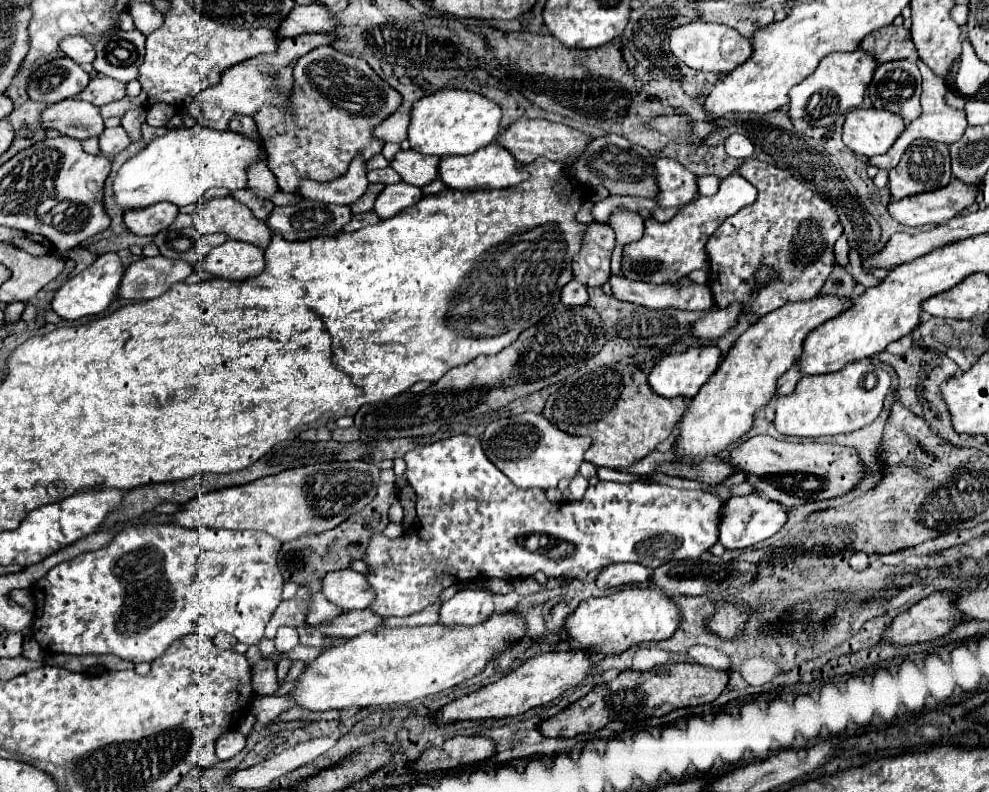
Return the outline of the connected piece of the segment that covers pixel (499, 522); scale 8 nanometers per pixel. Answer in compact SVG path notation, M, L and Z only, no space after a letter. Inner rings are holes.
M456 435L450 439L442 439L430 445L418 445L416 449L408 451L404 455L406 459L406 475L410 485L414 487L416 495L418 495L418 503L416 503L416 511L418 511L418 519L420 519L420 529L410 531L408 535L402 535L400 539L392 541L386 539L384 535L374 535L370 539L368 551L366 551L366 563L372 565L372 573L368 575L368 581L372 585L372 589L376 591L376 601L372 603L372 609L382 615L382 617L406 617L412 615L428 605L432 605L438 597L438 593L458 581L468 581L468 579L476 579L476 577L500 577L500 579L508 579L514 581L518 577L530 577L536 571L544 571L546 577L580 577L586 575L594 569L604 569L612 563L642 563L648 569L656 569L668 561L680 561L680 559L698 559L702 553L706 553L714 543L718 543L718 523L720 523L720 511L724 511L724 501L720 501L716 495L706 493L706 491L684 491L684 489L674 489L674 487L664 487L664 485L646 485L646 483L610 483L610 481L600 481L596 487L588 487L586 495L582 501L576 503L550 503L544 495L544 491L540 489L518 489L514 483L508 483L508 477L500 475L500 471L496 471L496 467L492 467L492 463L488 463L488 457L482 451L480 439L478 437L470 437L470 435ZM530 537L538 537L538 547L528 547Z

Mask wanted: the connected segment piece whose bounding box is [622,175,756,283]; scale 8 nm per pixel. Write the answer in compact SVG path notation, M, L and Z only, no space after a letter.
M728 175L720 181L718 193L712 197L696 197L692 203L684 205L670 221L660 223L654 217L646 219L646 229L642 239L628 243L622 253L622 275L632 281L648 283L678 283L694 269L706 269L708 257L704 245L708 237L724 223L724 219L736 215L736 211L752 205L756 201L756 187L748 183L742 175Z

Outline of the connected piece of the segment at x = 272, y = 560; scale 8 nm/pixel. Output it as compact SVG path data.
M146 523L138 527L128 527L120 535L112 539L108 547L102 547L98 551L82 553L66 563L60 563L52 567L46 577L38 579L32 585L34 601L36 601L36 617L34 617L34 639L42 647L44 653L64 653L64 655L116 655L130 663L152 663L164 651L170 647L172 641L188 635L188 633L202 633L208 637L214 637L216 633L228 633L234 635L238 641L246 645L254 645L264 637L264 627L272 619L276 607L280 605L280 593L284 579L278 569L278 551L282 543L278 539L272 539L270 535L264 535L262 531L226 531L226 529L206 529L206 527L180 527L174 523Z

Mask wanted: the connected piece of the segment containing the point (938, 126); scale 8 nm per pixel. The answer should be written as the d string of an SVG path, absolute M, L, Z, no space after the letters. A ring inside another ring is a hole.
M918 61L918 67L920 67L920 73L922 73L922 115L918 119L914 119L912 123L908 123L908 127L904 129L904 135L900 135L900 139L894 143L894 147L892 147L892 151L888 151L888 155L876 155L876 159L868 161L870 165L876 165L880 169L890 171L892 167L896 167L896 163L900 163L902 153L906 151L906 147L912 141L932 139L936 143L946 143L948 145L948 143L954 143L956 139L960 139L964 129L968 127L964 111L958 111L958 109L952 109L952 107L944 105L944 79L938 79L922 61Z

